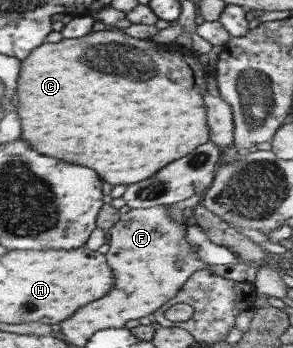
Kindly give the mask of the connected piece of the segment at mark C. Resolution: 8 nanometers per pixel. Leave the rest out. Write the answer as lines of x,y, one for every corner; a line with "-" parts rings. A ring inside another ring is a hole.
99,30
91,32
86,37
77,39
62,38
56,43
45,43
40,48
35,49
27,59
22,61
21,73
17,81
20,96
20,115
23,125
23,134
21,138
29,141
35,149
41,149
41,153
49,153
49,157
61,157
65,161
73,161
79,165
89,165
91,169
97,169
97,173
101,173
104,181
111,185
131,185
139,183
153,177
158,171
164,169
169,163
177,162
190,155
197,147
206,145
211,140
212,129
208,125
208,105
205,99
209,91
207,91
207,81
205,77
212,73
209,69
205,69
205,64
193,55
190,50
183,49
176,43
159,44
153,40
137,39
131,37
124,30

